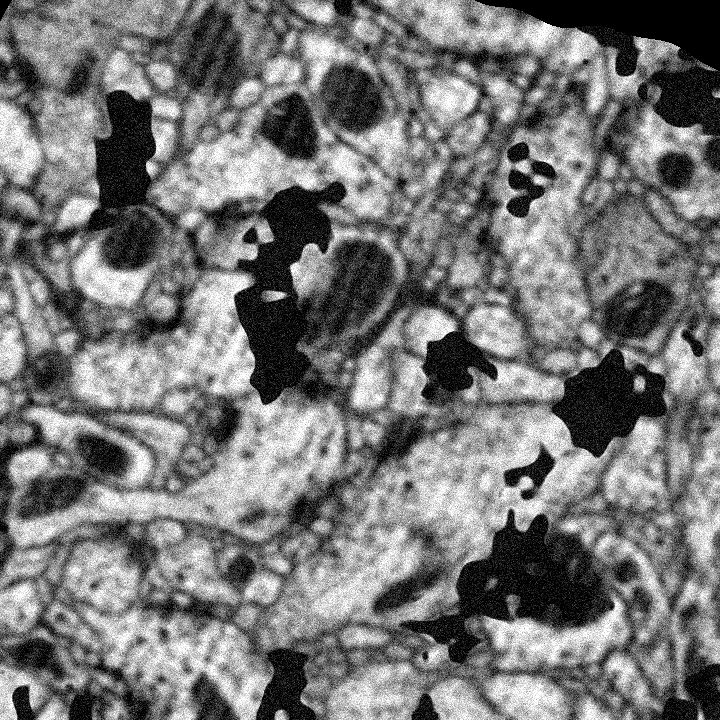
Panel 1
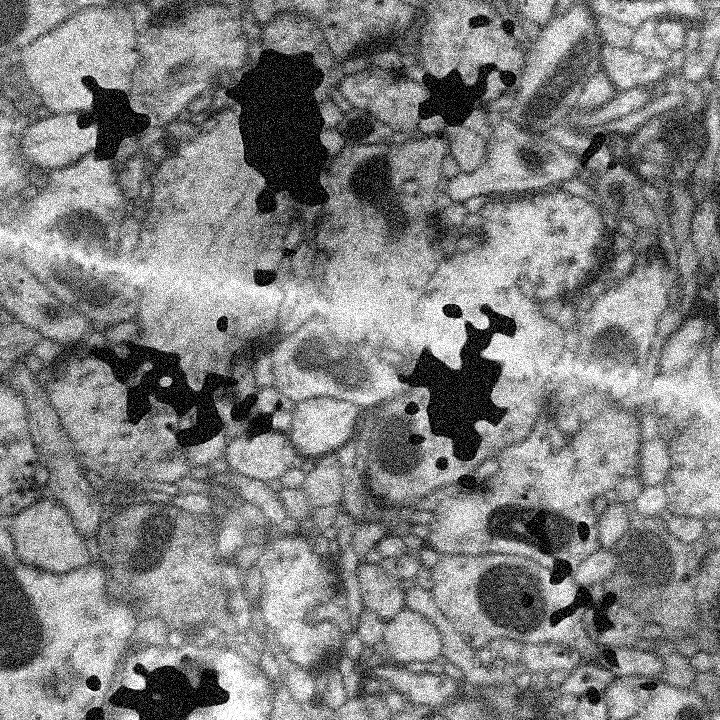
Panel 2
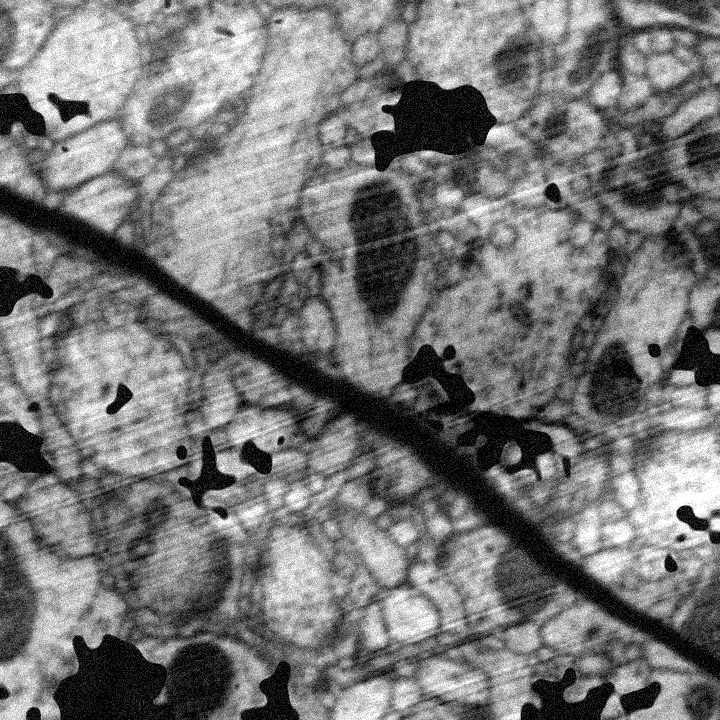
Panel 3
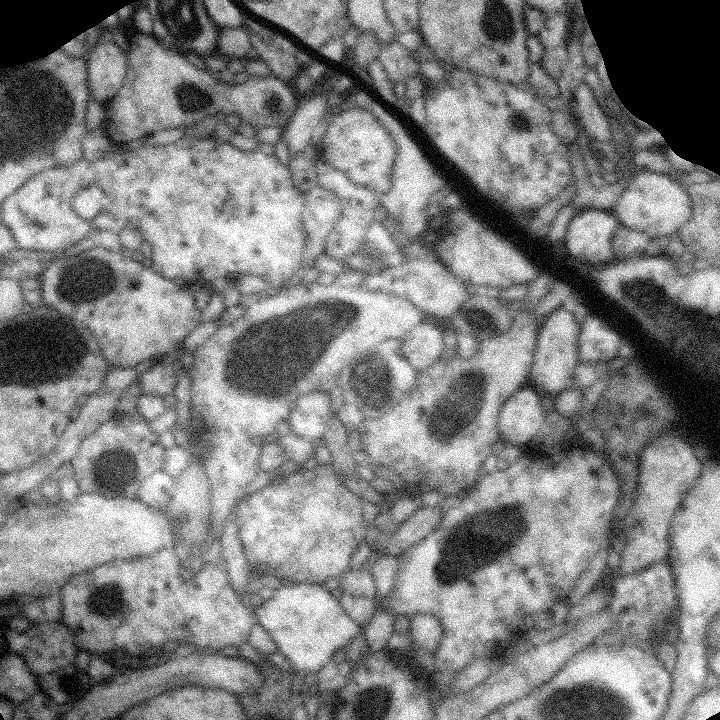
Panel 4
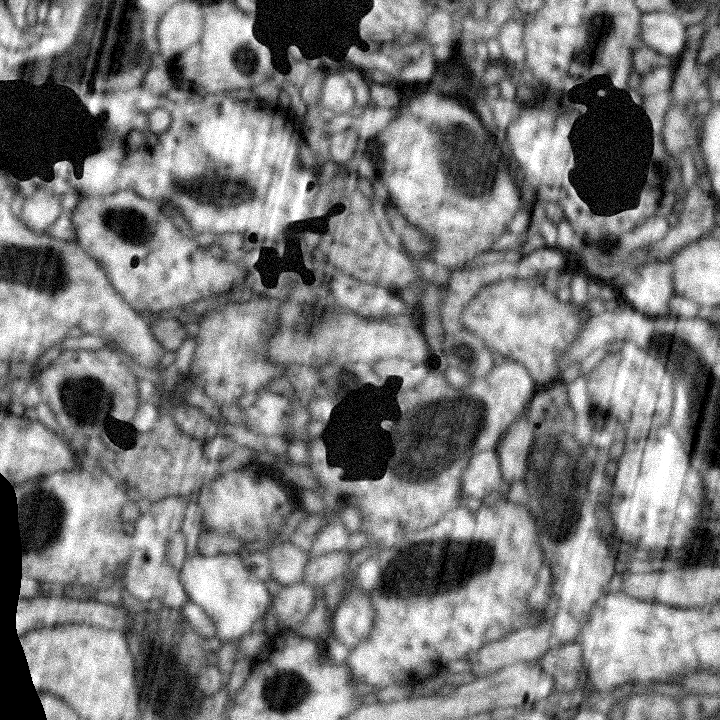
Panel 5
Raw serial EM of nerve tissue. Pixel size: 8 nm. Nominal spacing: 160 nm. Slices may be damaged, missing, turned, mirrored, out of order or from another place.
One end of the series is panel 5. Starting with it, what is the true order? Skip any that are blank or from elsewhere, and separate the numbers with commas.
5, 4, 3, 2, 1

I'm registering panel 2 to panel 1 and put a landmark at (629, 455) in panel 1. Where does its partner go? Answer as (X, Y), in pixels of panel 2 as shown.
(88, 408)

